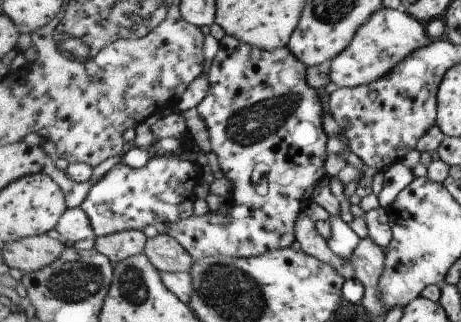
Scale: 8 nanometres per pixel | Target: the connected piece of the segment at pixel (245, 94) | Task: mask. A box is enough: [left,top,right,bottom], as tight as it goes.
[157,35,329,262]

